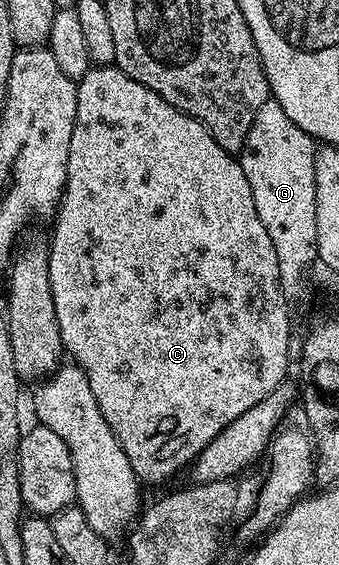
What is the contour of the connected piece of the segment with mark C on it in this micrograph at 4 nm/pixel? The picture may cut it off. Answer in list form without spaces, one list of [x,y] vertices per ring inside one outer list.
[[[93,65],[89,72],[77,83],[77,104],[75,105],[75,129],[71,133],[71,149],[67,161],[67,177],[65,178],[65,191],[61,195],[61,202],[57,208],[55,218],[52,220],[53,235],[49,239],[49,276],[51,277],[51,293],[55,297],[55,317],[59,321],[59,333],[61,334],[61,346],[64,354],[69,355],[72,362],[87,377],[91,385],[91,393],[95,393],[95,401],[99,401],[99,409],[103,409],[103,417],[107,417],[107,425],[111,425],[111,433],[123,445],[123,453],[131,461],[131,469],[135,469],[138,480],[149,483],[161,483],[164,479],[172,477],[176,471],[184,472],[192,464],[193,459],[212,441],[239,417],[239,413],[247,413],[251,405],[259,405],[263,397],[267,397],[278,387],[286,382],[289,371],[289,338],[293,335],[293,327],[289,324],[290,300],[286,299],[281,282],[279,281],[279,257],[275,257],[275,245],[271,245],[271,237],[267,237],[267,229],[263,229],[263,221],[259,221],[259,213],[255,213],[255,197],[251,197],[251,185],[247,185],[247,173],[243,173],[241,160],[234,152],[223,149],[215,137],[195,117],[175,109],[159,93],[147,89],[147,85],[139,85],[127,73],[123,73],[116,65]]]

